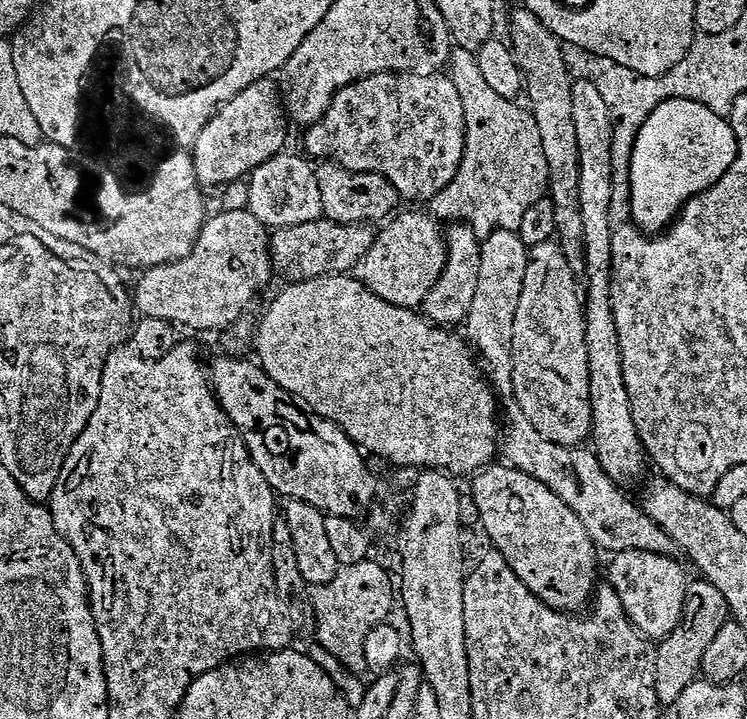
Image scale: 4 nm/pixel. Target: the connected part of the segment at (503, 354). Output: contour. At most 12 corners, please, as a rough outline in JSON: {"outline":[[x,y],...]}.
{"outline":[[519,231],[483,237],[466,317],[497,385],[512,382],[514,318],[530,251]]}

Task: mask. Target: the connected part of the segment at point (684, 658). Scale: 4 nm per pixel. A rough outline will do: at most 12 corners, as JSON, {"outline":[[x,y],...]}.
{"outline":[[693,579],[678,627],[659,641],[656,689],[675,702],[701,675],[730,609]]}

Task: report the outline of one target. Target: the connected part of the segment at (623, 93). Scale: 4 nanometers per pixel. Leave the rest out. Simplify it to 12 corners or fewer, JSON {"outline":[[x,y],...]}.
{"outline":[[606,58],[593,75],[613,119],[611,218],[631,219],[629,160],[662,96],[657,77]]}

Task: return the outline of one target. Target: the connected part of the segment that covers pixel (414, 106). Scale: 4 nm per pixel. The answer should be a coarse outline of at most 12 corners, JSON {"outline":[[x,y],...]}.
{"outline":[[375,72],[311,125],[313,157],[431,201],[466,118],[440,72]]}

